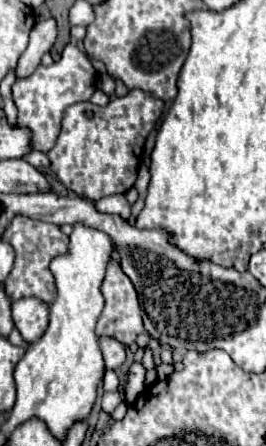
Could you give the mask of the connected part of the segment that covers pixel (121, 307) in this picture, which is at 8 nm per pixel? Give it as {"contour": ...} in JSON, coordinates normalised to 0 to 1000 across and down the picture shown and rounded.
{"contour":[[[432,581],[402,594],[402,617],[380,639],[395,666],[387,720],[365,720],[365,756],[425,756],[462,774],[492,774],[538,747],[530,688],[515,652]]]}

